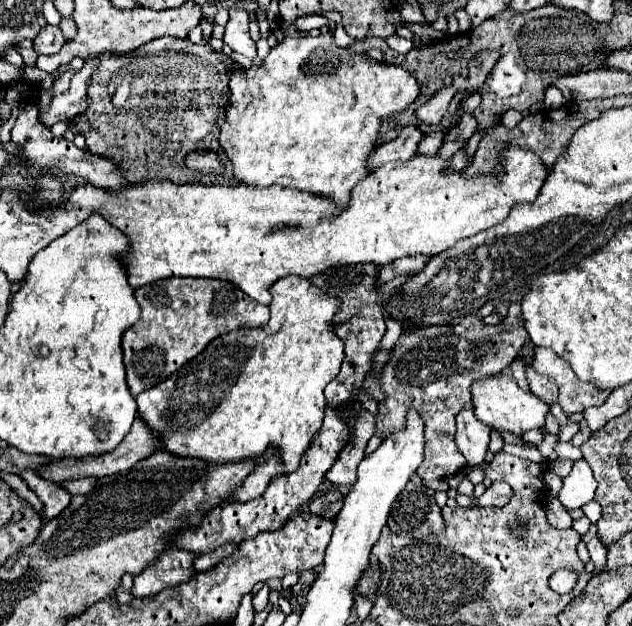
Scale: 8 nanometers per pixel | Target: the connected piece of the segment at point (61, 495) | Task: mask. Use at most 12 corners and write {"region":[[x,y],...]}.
{"region":[[35,472],[19,476],[43,502],[43,522],[55,518],[69,504],[59,484]]}

